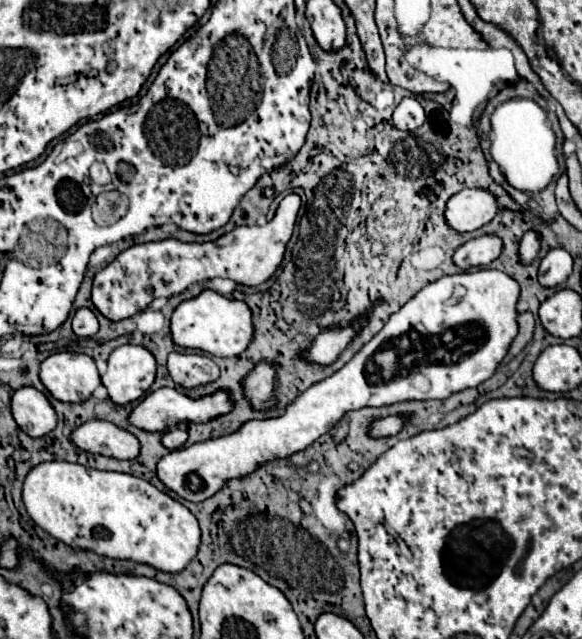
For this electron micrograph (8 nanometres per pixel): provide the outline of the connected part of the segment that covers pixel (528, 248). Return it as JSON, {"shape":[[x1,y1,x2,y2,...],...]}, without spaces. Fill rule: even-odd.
{"shape":[[527,231,519,243,519,261,523,265,529,265,537,257,537,253,539,253,539,235,535,231]]}

